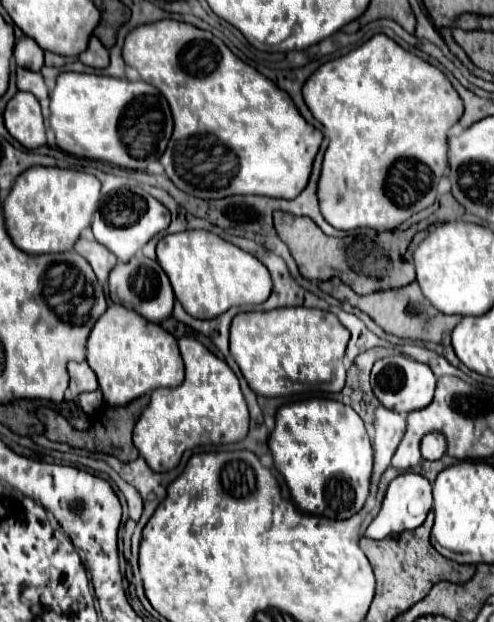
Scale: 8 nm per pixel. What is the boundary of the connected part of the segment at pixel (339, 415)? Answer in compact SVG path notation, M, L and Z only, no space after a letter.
M322 398L305 399L299 403L283 405L277 411L275 429L269 435L269 449L273 453L277 469L281 471L291 489L293 501L301 511L323 515L329 519L349 519L363 509L371 485L373 447L361 417L349 405L343 405L333 399L325 401Z

